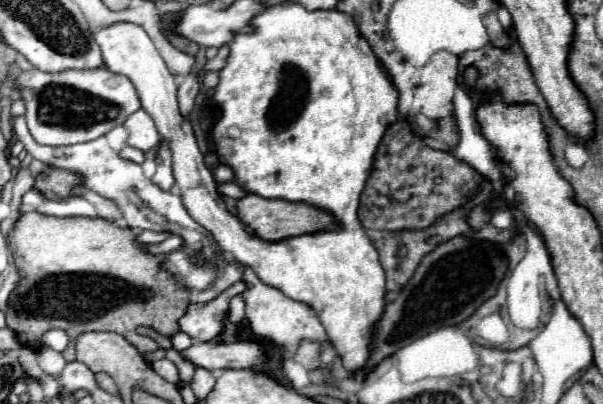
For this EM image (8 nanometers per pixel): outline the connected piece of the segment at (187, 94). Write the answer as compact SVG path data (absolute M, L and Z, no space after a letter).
M188 74L186 78L180 80L180 84L178 84L178 108L180 108L180 114L184 118L190 116L198 92L200 92L200 84L198 84L196 74Z

